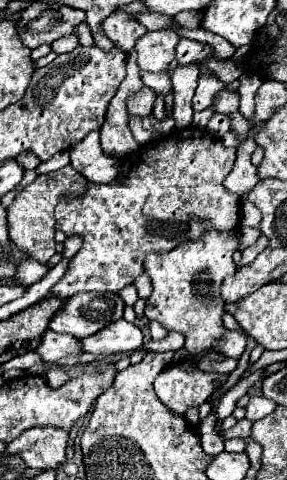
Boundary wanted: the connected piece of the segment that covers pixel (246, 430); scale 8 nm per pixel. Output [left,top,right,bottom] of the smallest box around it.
[223,418,251,444]

